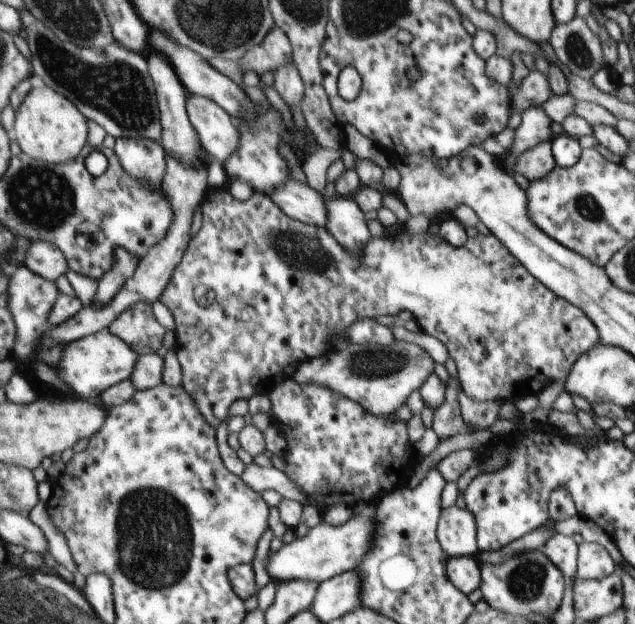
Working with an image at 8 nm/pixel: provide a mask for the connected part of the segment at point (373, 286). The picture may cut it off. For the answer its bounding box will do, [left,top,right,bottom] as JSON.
[158,187,599,428]

